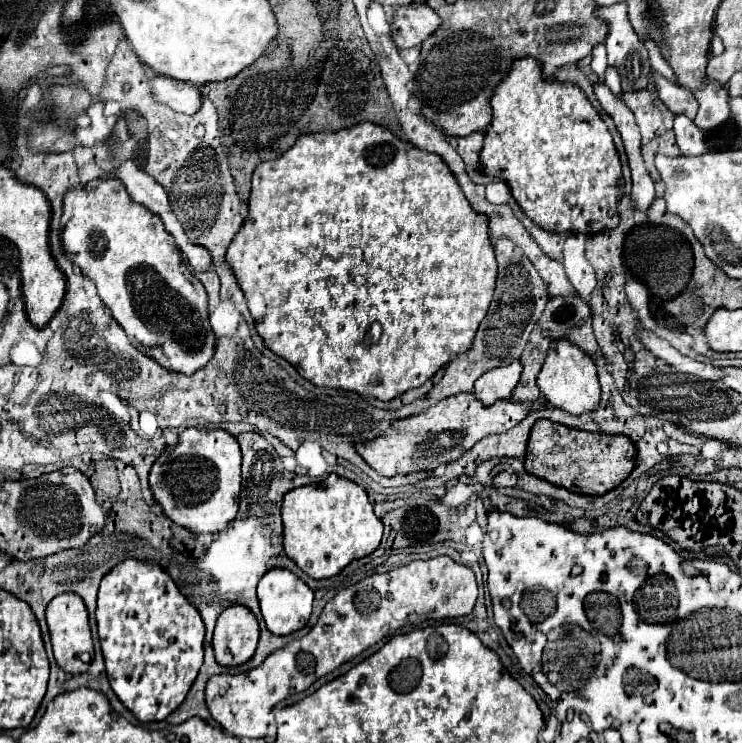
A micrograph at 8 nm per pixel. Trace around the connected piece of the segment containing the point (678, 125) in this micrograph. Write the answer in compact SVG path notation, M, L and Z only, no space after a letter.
M675 116L675 136L677 136L677 146L681 154L703 154L707 150L705 144L705 132L699 130L693 120L685 116Z

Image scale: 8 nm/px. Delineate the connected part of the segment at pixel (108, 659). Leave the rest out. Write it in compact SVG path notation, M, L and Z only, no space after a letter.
M127 558L103 576L95 618L107 676L119 700L141 722L165 720L185 700L203 664L205 624L201 614L179 594L161 566Z

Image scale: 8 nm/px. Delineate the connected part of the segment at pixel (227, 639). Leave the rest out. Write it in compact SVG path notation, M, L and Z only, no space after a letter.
M231 606L219 614L213 634L215 658L221 666L245 664L257 648L259 624L245 606Z

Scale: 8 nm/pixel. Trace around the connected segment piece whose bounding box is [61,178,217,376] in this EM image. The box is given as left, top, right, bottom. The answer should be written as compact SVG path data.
M105 178L95 192L85 192L83 188L73 188L65 194L63 202L63 248L81 268L81 272L97 286L99 298L111 310L117 324L125 330L131 344L143 354L157 360L163 368L171 372L181 372L191 376L199 372L215 354L215 332L209 324L207 292L203 284L185 268L183 256L175 246L175 240L163 228L157 214L147 210L143 204L133 202L127 188L115 180Z

